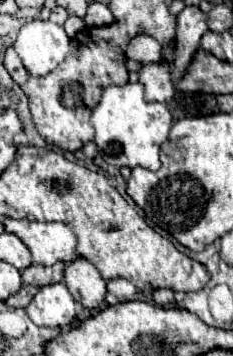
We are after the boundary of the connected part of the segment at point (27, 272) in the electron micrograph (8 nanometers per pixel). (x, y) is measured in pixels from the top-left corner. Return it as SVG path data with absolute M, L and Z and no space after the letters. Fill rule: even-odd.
M55 263L51 267L43 267L43 265L31 265L27 269L21 271L21 279L23 285L37 285L37 287L45 287L49 283L59 283L63 281L63 271L65 271L65 263Z

